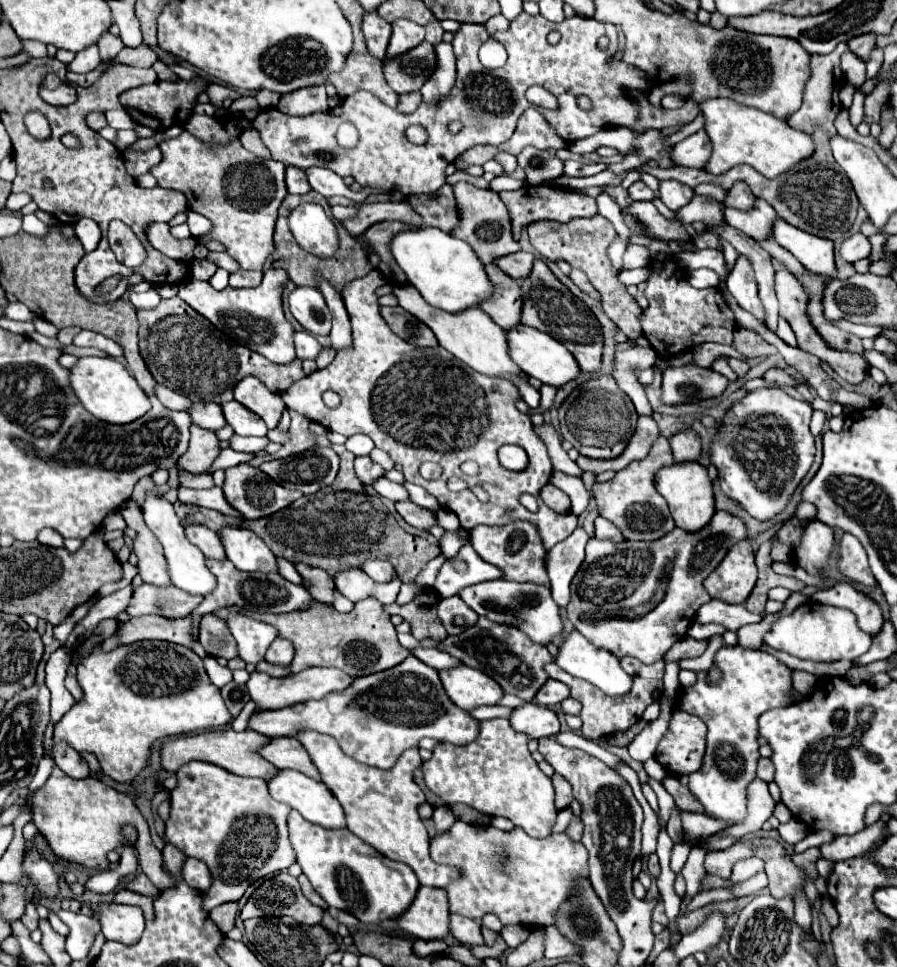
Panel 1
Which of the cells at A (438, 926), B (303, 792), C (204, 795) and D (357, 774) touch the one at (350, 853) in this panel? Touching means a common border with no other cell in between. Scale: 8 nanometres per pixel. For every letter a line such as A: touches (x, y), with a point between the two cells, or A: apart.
A: touches (402, 912)
B: touches (314, 822)
C: touches (288, 837)
D: touches (383, 854)

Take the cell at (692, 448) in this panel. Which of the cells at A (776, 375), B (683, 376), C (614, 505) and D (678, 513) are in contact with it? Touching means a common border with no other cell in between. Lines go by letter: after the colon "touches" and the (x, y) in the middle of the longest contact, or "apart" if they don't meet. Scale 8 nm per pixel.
A: apart
B: apart
C: touches (671, 450)
D: touches (686, 460)

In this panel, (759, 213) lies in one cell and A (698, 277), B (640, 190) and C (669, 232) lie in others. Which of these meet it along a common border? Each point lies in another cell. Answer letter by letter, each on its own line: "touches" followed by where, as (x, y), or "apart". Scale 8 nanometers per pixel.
A: apart
B: apart
C: apart

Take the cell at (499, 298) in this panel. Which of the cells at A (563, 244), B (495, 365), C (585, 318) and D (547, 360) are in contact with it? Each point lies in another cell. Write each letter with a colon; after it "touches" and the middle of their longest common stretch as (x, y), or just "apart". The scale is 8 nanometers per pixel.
A: apart
B: touches (490, 318)
C: touches (521, 299)
D: touches (513, 326)

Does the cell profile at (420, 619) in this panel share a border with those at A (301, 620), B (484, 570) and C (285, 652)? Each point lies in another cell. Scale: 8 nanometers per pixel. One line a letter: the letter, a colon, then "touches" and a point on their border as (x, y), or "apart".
A: touches (387, 611)
B: touches (436, 593)
C: apart

